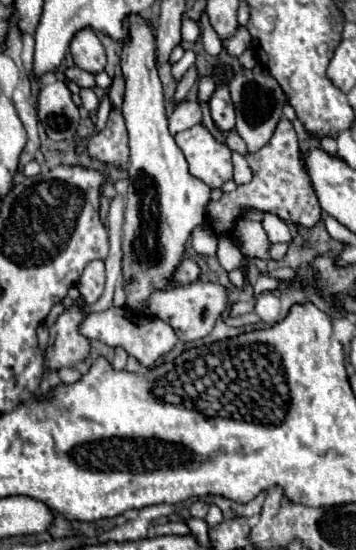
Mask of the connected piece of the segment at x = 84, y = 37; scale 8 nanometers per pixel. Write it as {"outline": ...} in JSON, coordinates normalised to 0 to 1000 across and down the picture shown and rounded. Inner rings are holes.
{"outline":[[[225,53],[202,75],[197,75],[197,96],[208,107],[208,118],[253,129],[253,133],[275,133],[292,129],[298,118],[298,96],[292,85],[281,78],[281,71],[270,67],[270,60],[258,53]]]}

